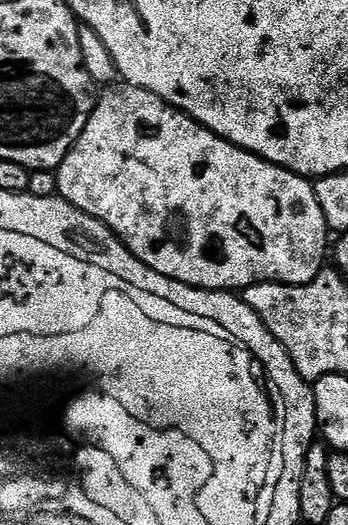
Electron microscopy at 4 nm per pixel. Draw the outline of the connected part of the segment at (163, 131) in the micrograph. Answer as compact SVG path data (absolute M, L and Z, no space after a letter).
M116 85L105 91L108 92L101 99L99 96L95 100L90 121L86 129L82 129L82 137L78 137L78 141L56 171L56 180L60 186L59 198L106 224L120 238L127 251L134 253L134 257L138 257L138 261L142 261L150 269L162 273L162 277L170 277L191 287L200 287L204 291L240 293L245 287L255 283L306 285L314 281L314 277L318 277L320 271L325 270L324 254L327 251L329 254L330 251L330 239L328 243L330 232L326 225L326 217L322 217L322 205L318 205L316 188L305 176L296 175L293 171L279 167L277 163L258 157L253 151L237 147L228 139L214 134L208 127L203 127L197 119L192 119L186 112L172 107L152 91L131 85Z

